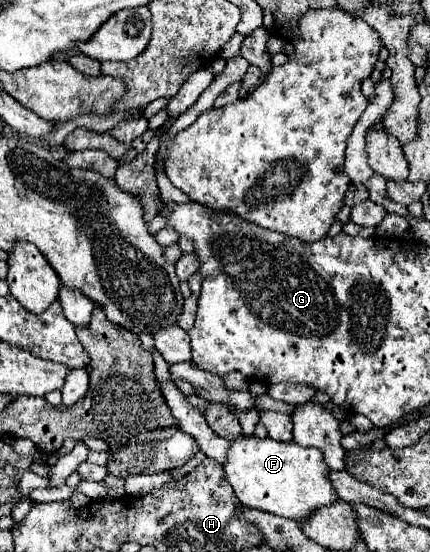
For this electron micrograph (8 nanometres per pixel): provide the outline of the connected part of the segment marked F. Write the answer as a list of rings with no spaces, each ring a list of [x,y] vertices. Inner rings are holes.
[[[237,436],[231,440],[221,468],[223,478],[233,486],[235,496],[247,508],[301,520],[313,510],[337,500],[337,494],[327,478],[329,466],[323,462],[321,452],[315,448],[303,448],[295,442],[277,442],[269,436]]]

